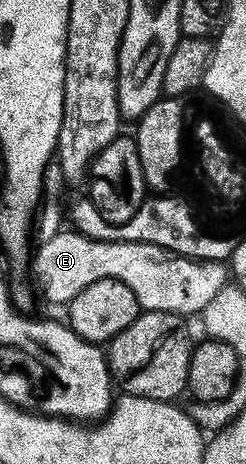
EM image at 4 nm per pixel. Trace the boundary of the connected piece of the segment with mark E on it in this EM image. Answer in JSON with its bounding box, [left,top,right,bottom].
[31,231,227,315]

